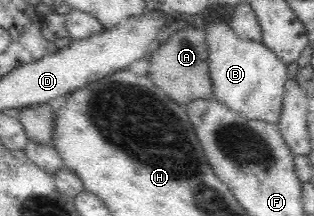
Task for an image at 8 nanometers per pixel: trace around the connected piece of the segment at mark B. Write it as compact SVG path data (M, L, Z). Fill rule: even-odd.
M223 17L217 22L209 22L203 30L209 50L207 62L212 98L245 118L275 125L281 116L284 87L289 80L285 62L262 43L235 35Z

